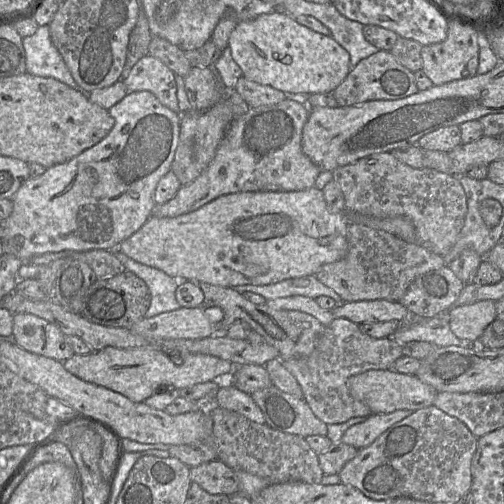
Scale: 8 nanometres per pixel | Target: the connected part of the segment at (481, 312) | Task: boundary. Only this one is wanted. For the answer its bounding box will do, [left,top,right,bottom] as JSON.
[447,300,497,341]

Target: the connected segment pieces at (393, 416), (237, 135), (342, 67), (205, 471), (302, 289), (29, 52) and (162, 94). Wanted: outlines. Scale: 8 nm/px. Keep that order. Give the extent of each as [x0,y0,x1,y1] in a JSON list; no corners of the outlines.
[[342,410,412,450],[152,99,322,218],[228,11,350,96],[190,459,239,496],[234,275,345,305],[22,25,90,97],[123,54,180,113]]

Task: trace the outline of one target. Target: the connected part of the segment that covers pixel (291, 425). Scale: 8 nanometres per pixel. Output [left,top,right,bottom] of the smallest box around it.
[249,385,327,438]

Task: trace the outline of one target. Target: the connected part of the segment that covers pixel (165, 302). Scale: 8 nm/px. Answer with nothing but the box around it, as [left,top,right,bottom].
[113,250,181,318]

